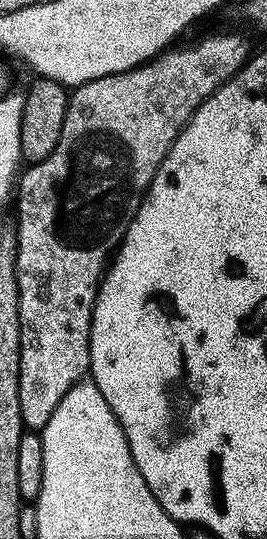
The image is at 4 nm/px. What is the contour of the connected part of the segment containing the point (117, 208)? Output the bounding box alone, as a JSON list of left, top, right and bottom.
[17,32,251,430]

